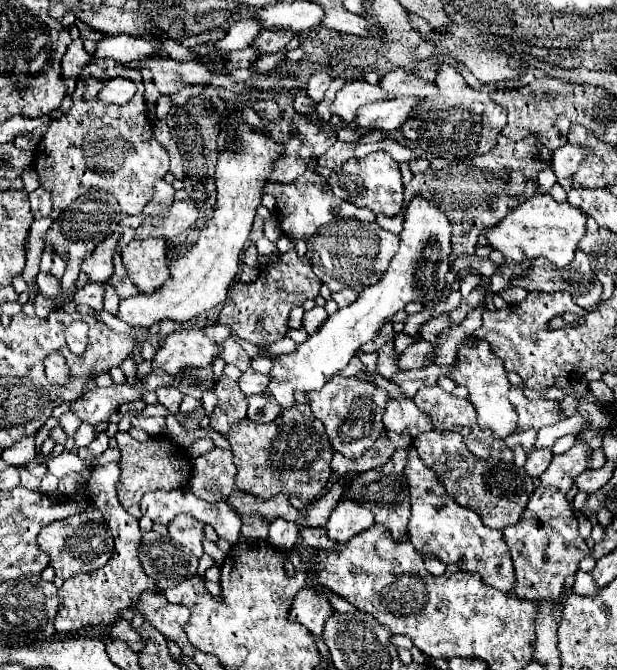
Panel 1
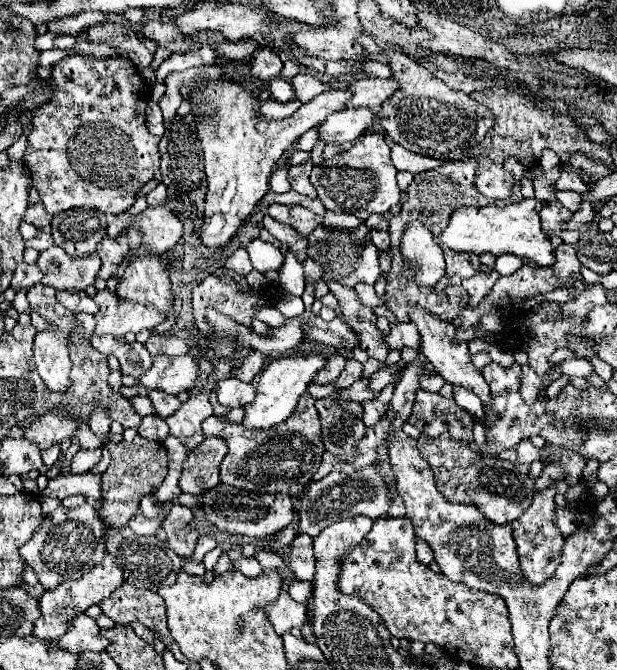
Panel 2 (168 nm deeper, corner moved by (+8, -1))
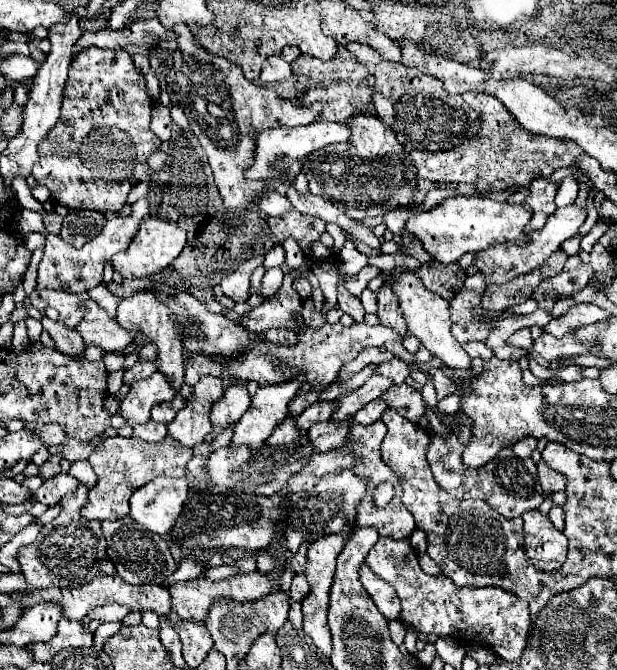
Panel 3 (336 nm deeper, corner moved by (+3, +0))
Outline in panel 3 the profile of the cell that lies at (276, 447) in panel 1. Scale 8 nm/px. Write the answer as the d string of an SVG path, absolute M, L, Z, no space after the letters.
M287 416L261 448L255 448L255 450L247 446L219 448L209 456L205 468L211 476L211 482L217 486L227 486L227 488L233 488L237 492L247 492L247 494L273 496L287 486L291 476L301 472L311 462L313 454L315 454L315 448L311 446L309 436L297 428L295 418Z

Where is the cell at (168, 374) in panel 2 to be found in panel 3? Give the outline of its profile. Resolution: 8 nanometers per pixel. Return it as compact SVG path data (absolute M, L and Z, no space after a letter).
M153 372L147 380L139 380L131 384L129 394L121 402L121 416L127 418L127 424L143 424L149 420L149 410L159 404L173 400L175 388L171 386L169 376L163 372Z

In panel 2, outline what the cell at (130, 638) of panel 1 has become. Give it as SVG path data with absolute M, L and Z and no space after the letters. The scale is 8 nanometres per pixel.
M86 613L74 617L74 623L70 623L66 635L54 643L54 647L62 647L70 653L82 653L82 651L104 651L110 641L98 635L100 627L92 617Z

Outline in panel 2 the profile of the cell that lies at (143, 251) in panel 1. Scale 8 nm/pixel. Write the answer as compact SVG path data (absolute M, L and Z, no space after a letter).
M136 249L116 291L120 301L152 305L160 313L172 311L170 279L160 257L150 257L146 249Z

